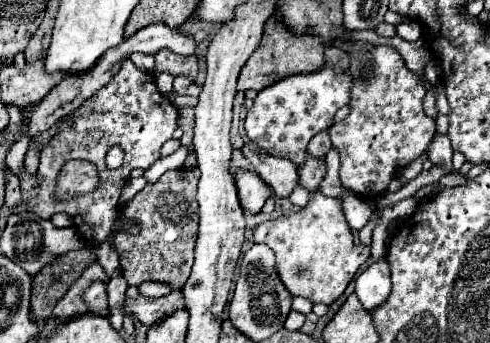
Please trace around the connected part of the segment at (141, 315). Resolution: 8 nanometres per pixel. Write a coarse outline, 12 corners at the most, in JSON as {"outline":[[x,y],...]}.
{"outline":[[181,291],[165,297],[137,297],[127,311],[143,325],[185,309]]}

